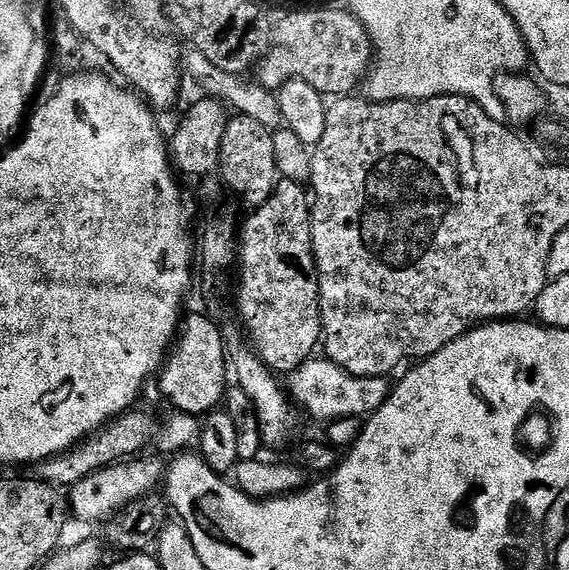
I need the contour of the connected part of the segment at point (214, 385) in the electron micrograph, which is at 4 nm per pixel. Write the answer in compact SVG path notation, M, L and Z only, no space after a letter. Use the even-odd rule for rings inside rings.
M193 313L182 320L176 343L157 377L159 389L171 401L173 409L196 417L205 417L222 404L227 375L229 379L222 328L210 316L203 315Z

